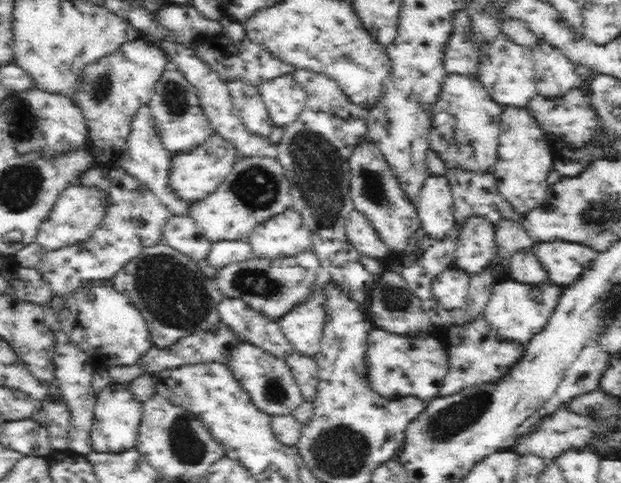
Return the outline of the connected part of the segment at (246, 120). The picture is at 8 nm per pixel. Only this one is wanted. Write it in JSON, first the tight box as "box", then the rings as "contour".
{"box":[233,94,274,137],"contour":[[[260,94],[233,96],[234,104],[236,114],[251,134],[261,137],[271,134],[274,126]]]}

